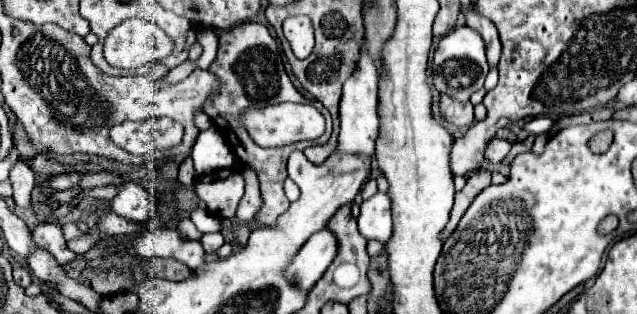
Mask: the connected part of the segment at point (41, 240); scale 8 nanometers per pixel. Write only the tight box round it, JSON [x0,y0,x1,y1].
[32,226,75,266]

